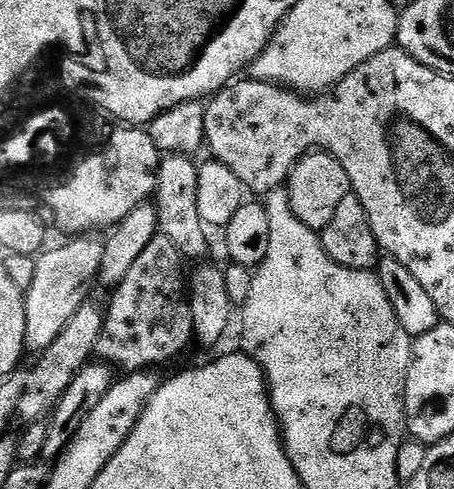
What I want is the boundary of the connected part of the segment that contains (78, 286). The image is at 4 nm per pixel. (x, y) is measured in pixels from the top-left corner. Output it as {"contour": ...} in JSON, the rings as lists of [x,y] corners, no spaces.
{"contour":[[[90,234],[67,239],[59,248],[47,247],[35,259],[36,272],[32,274],[32,286],[24,293],[26,297],[26,347],[40,354],[68,324],[68,318],[76,314],[87,301],[90,283],[98,279],[103,241]]]}

